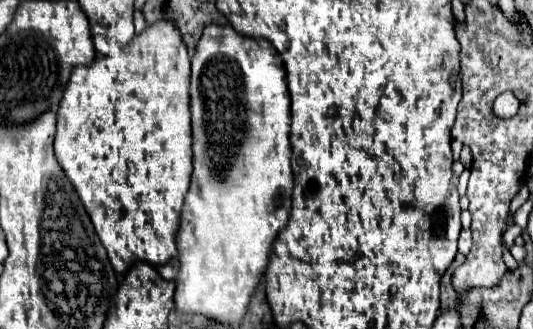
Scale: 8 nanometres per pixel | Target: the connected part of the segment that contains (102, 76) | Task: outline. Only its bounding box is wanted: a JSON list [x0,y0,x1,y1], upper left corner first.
[54,20,192,272]

